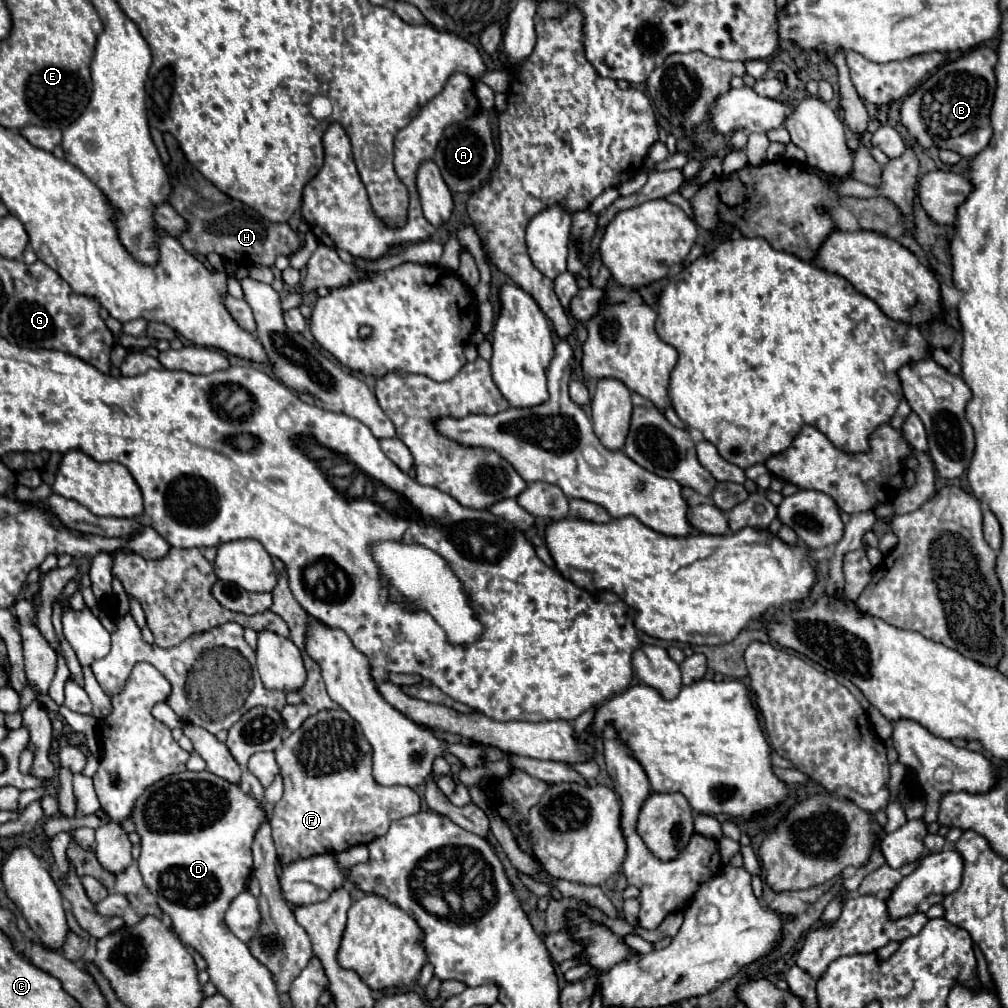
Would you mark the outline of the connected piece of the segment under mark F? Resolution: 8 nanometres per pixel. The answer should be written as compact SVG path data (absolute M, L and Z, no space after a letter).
M344 709L320 711L308 717L300 729L288 733L282 747L276 751L276 761L284 779L284 795L272 809L270 827L282 867L318 853L342 853L356 845L368 845L376 837L382 837L392 821L420 811L420 797L412 787L384 787L374 781L372 747L360 725Z

